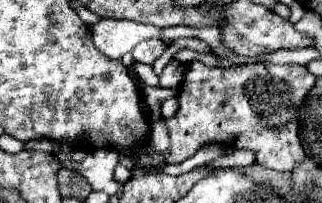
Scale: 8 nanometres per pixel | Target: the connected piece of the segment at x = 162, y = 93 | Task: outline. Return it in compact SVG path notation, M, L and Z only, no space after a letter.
M146 86L142 90L142 105L147 112L148 121L150 123L158 121L161 118L162 102L176 96L176 89Z

